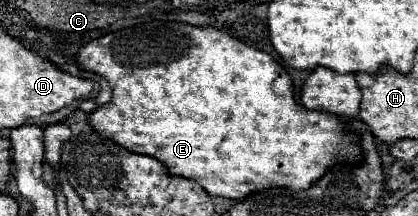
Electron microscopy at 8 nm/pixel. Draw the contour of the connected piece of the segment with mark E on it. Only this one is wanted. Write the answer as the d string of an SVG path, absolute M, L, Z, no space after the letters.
M149 22L149 24L143 24L143 26L123 28L123 30L117 30L117 32L111 32L107 36L99 38L99 40L87 42L79 50L77 62L83 70L89 70L89 72L95 72L95 74L103 76L113 90L111 100L107 104L99 106L97 110L93 110L87 116L89 124L101 136L113 140L115 144L119 144L119 146L123 146L131 152L147 154L147 156L157 158L159 162L163 162L169 168L169 172L173 176L183 176L183 178L199 182L211 196L241 200L243 196L247 196L251 192L271 188L271 186L291 188L291 190L307 190L315 180L319 180L331 168L331 164L359 162L361 160L361 152L359 152L359 146L357 146L357 136L351 134L347 128L343 128L343 124L337 116L323 114L323 112L311 112L311 110L305 110L299 102L295 102L291 76L285 72L285 68L279 62L275 62L269 54L265 54L257 48L251 48L251 46L239 42L237 38L229 36L227 32L217 30L217 28L211 28L211 26L199 28L199 26L191 26L191 24L183 24L183 22Z

